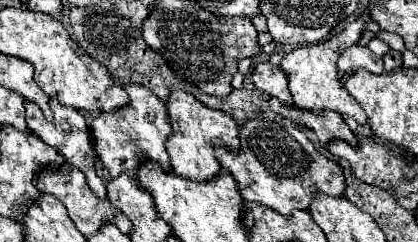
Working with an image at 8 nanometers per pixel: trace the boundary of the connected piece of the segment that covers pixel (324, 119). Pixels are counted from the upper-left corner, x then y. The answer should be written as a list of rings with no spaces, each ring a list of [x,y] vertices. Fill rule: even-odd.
[[[270,99],[270,107],[274,113],[312,129],[318,135],[318,141],[322,145],[328,145],[332,139],[342,139],[346,143],[350,143],[352,147],[358,147],[358,139],[356,135],[348,129],[348,125],[344,123],[344,119],[340,115],[334,115],[332,111],[302,111],[298,107],[288,107],[284,103],[280,103],[278,99]]]

